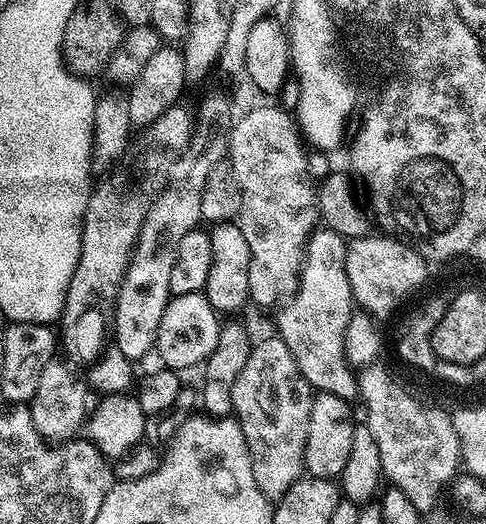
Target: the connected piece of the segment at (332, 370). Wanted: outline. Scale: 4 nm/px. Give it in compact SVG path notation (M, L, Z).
M316 229L311 232L311 238L308 239L303 253L303 265L299 269L297 286L294 288L295 296L293 291L290 298L278 308L280 311L279 315L277 314L277 335L285 341L285 345L289 345L289 353L293 353L293 361L297 361L297 369L301 369L305 381L312 389L319 393L333 393L351 401L359 394L359 381L345 357L345 325L349 325L353 314L351 286L345 269L347 245L348 240L330 229Z

